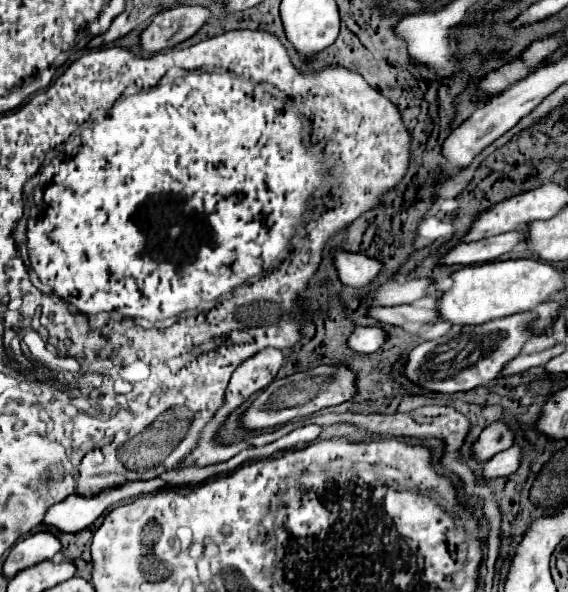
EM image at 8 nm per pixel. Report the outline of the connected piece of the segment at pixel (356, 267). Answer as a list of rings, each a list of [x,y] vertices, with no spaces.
[[[334,251],[334,265],[338,269],[340,281],[354,289],[368,287],[380,273],[382,263],[362,253],[348,253],[348,251]]]

